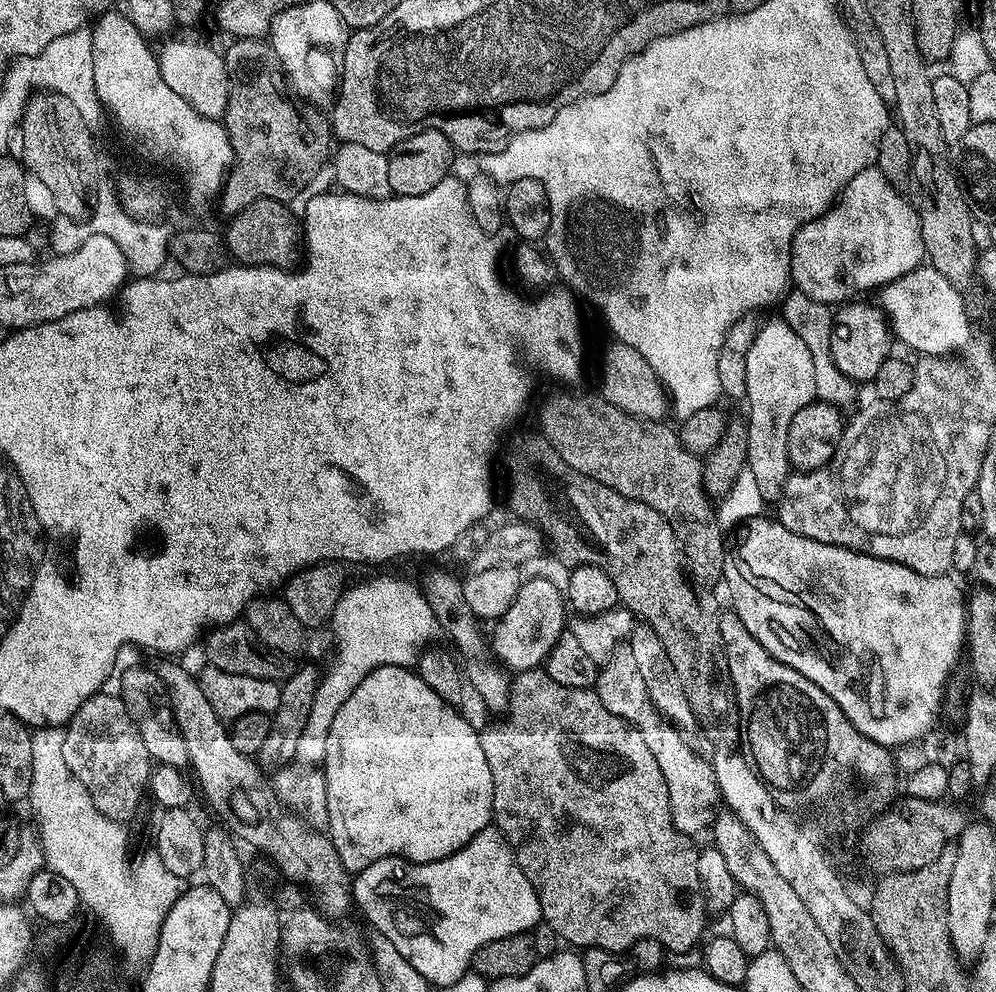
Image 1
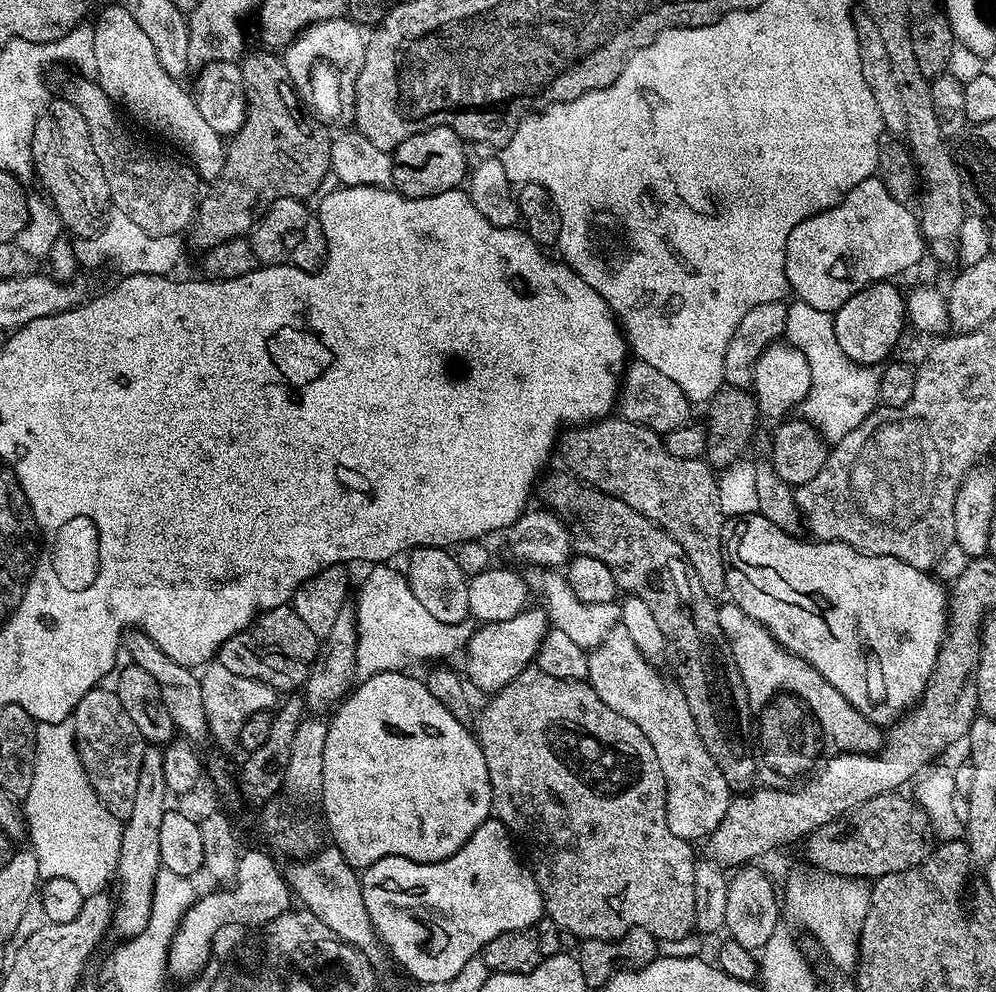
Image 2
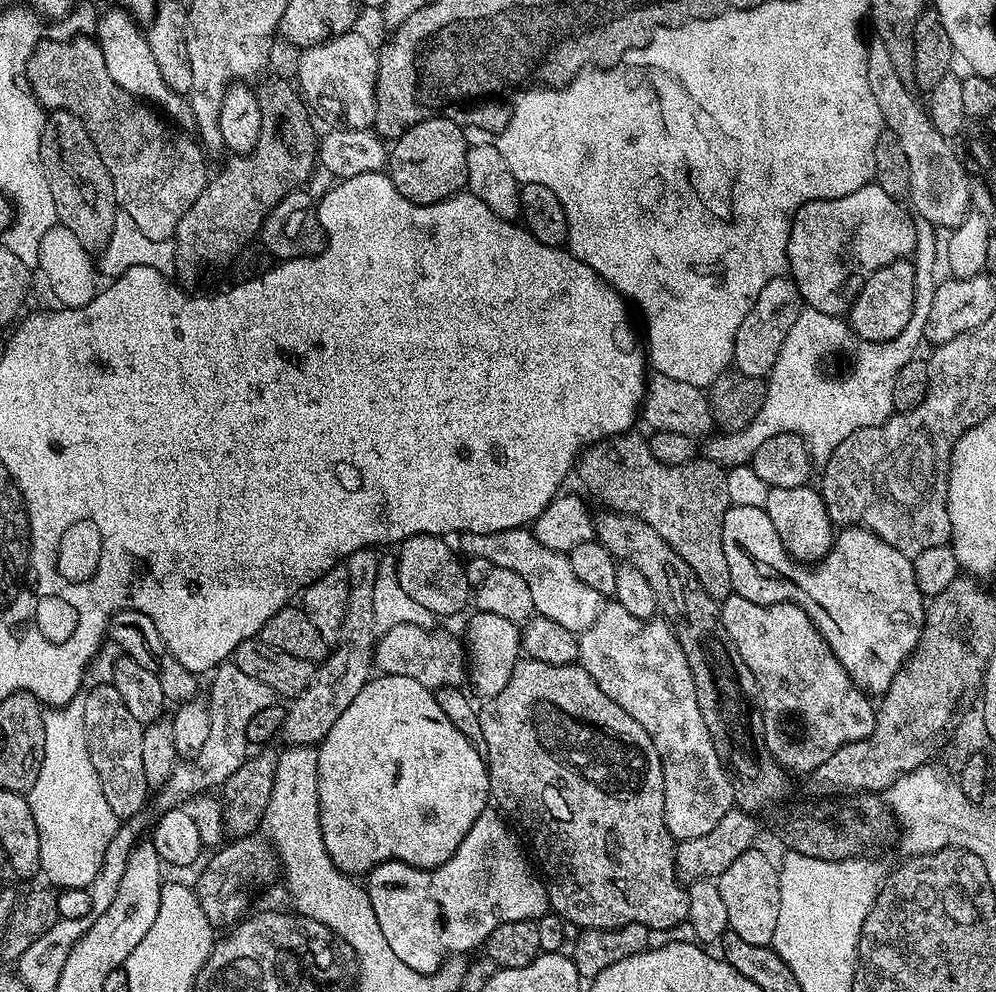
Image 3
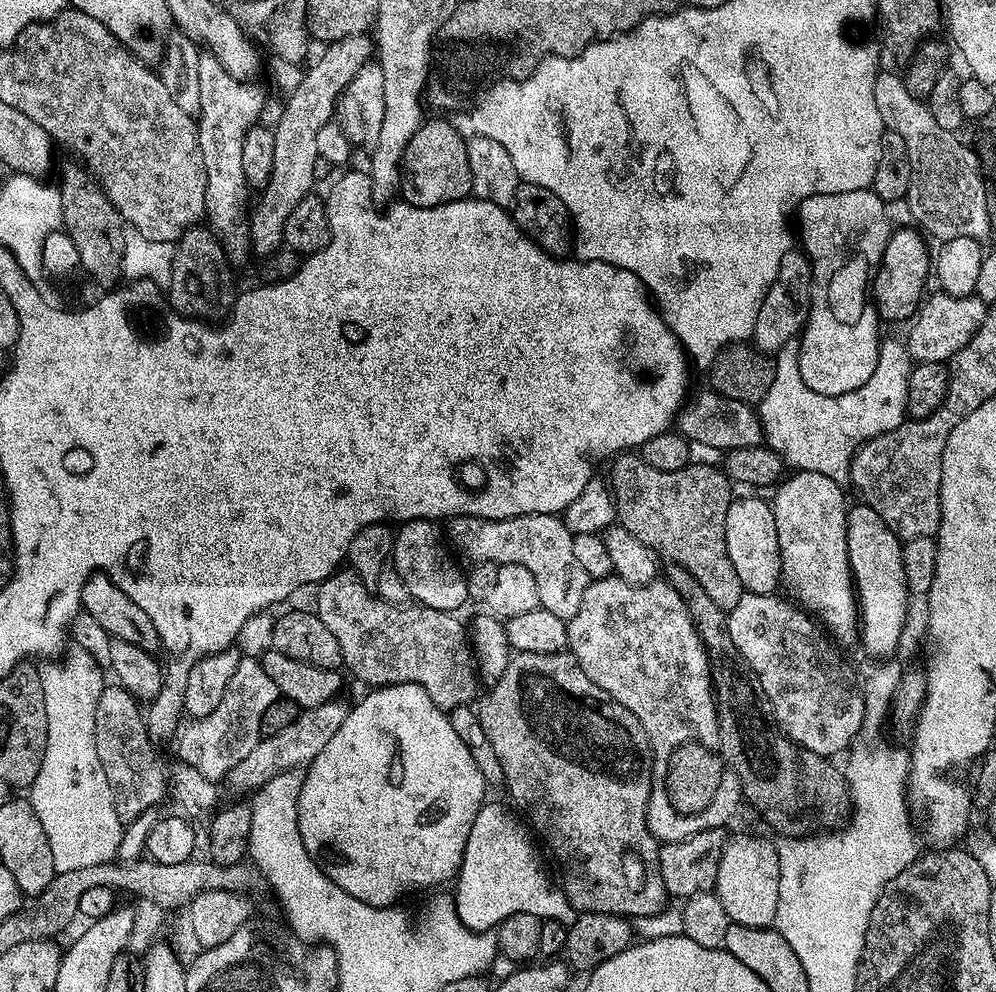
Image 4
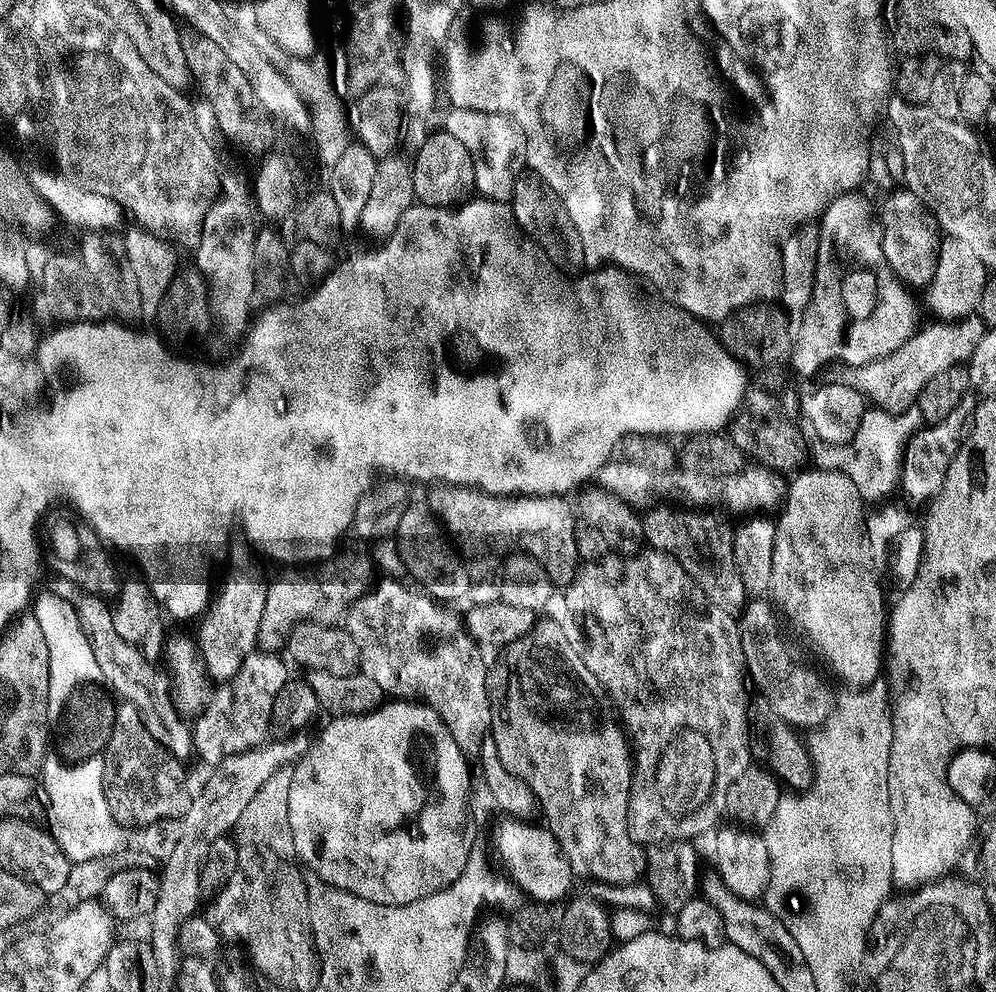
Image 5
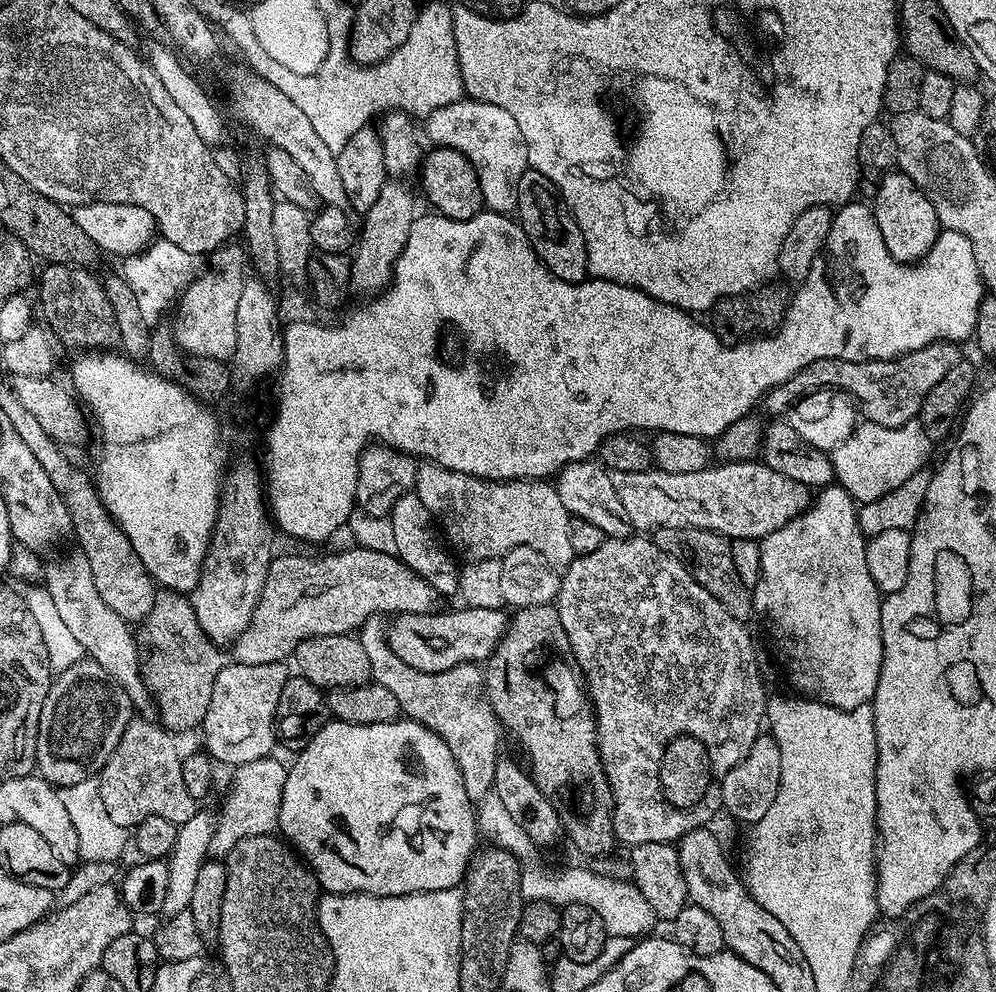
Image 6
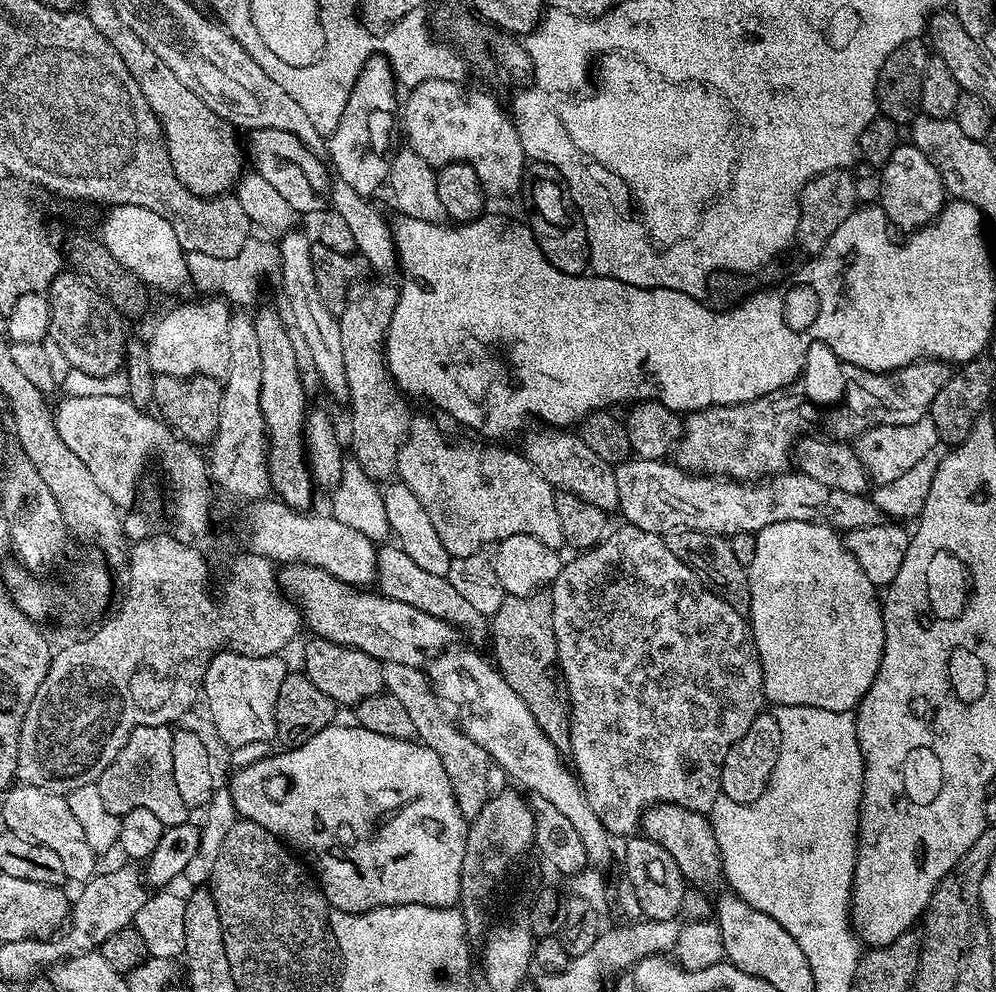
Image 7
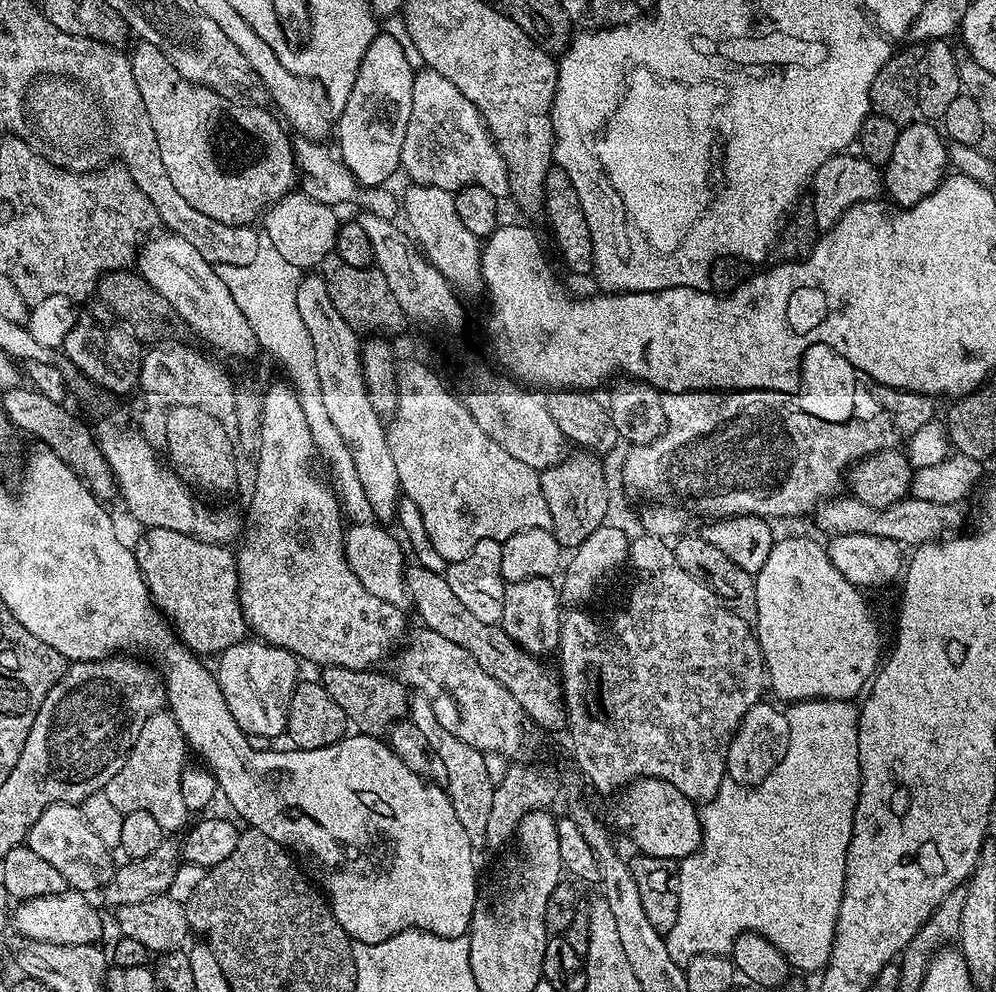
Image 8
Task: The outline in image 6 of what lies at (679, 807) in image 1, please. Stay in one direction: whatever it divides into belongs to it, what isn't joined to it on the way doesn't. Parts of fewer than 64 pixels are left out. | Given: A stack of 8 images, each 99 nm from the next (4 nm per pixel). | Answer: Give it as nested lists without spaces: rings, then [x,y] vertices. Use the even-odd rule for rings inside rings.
[[[633,534],[627,540],[613,540],[606,538],[598,550],[590,550],[590,554],[576,556],[570,566],[563,569],[560,578],[560,592],[554,601],[558,614],[562,618],[562,626],[566,630],[566,638],[570,638],[572,656],[576,659],[576,667],[580,669],[581,677],[588,690],[588,698],[592,702],[592,710],[596,714],[596,749],[600,751],[600,761],[612,791],[612,825],[617,841],[621,845],[635,846],[646,842],[662,842],[672,844],[678,842],[690,830],[705,827],[709,822],[703,807],[676,808],[664,799],[660,789],[660,767],[662,754],[666,746],[675,736],[693,736],[706,746],[710,754],[712,771],[717,777],[724,776],[746,754],[750,754],[750,746],[754,746],[756,739],[762,734],[762,725],[766,720],[766,705],[770,699],[769,693],[764,693],[764,680],[760,677],[760,664],[756,661],[756,648],[752,645],[752,636],[747,632],[745,621],[734,618],[706,590],[692,577],[683,560],[675,560],[666,554],[654,541],[640,534]]]

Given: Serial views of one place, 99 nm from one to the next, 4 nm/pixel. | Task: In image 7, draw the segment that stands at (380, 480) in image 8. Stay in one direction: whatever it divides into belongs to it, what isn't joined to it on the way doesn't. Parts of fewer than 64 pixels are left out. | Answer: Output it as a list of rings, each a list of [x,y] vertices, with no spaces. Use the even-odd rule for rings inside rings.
[[[289,230],[285,232],[283,235],[281,235],[278,240],[278,242],[280,242],[280,252],[278,248],[278,268],[280,264],[280,288],[282,291],[284,291],[284,300],[286,303],[288,303],[288,312],[290,315],[292,315],[293,322],[296,323],[296,330],[294,326],[295,335],[298,337],[299,343],[302,345],[302,348],[303,348],[302,343],[304,343],[304,348],[306,351],[308,351],[308,356],[310,359],[312,359],[312,364],[314,367],[316,367],[316,372],[318,375],[320,375],[321,382],[324,383],[325,386],[328,387],[329,390],[332,391],[334,395],[340,396],[340,398],[344,398],[347,397],[348,395],[348,383],[346,382],[346,366],[342,362],[342,334],[340,333],[340,321],[332,313],[332,311],[328,309],[326,305],[324,305],[324,303],[322,302],[322,294],[318,294],[318,282],[314,282],[314,262],[312,261],[313,241],[310,239],[310,236],[308,240],[308,236],[306,233],[296,231],[297,230]]]

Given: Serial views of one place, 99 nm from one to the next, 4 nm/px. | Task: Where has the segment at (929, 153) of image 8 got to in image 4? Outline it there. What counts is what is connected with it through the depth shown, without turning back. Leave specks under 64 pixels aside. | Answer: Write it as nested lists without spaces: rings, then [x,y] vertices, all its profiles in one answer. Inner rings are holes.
[[[915,227],[900,228],[887,237],[880,266],[870,281],[870,296],[881,321],[905,320],[915,317],[925,299],[924,287],[928,284],[928,271],[933,271],[934,260],[928,257],[929,241]]]

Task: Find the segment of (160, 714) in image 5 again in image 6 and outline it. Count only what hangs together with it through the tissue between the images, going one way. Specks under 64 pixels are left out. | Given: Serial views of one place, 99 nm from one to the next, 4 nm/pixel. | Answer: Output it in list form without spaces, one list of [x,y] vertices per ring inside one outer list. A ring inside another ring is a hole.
[[[80,550],[73,556],[64,556],[61,560],[50,563],[44,569],[44,580],[50,590],[50,598],[54,598],[56,609],[62,617],[64,625],[82,642],[85,653],[114,683],[124,689],[129,701],[140,708],[149,707],[150,693],[142,679],[142,652],[138,640],[132,637],[130,624],[123,620],[114,610],[108,608],[98,594],[90,564]]]

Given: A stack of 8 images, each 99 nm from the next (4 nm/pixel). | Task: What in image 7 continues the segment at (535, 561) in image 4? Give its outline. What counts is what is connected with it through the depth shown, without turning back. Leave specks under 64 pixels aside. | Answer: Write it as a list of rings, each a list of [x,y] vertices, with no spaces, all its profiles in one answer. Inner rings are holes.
[[[420,416],[411,421],[396,455],[395,475],[399,483],[410,486],[418,494],[418,502],[426,508],[442,546],[453,556],[474,556],[483,544],[495,545],[514,534],[530,534],[546,546],[559,549],[564,544],[562,526],[558,526],[558,510],[552,485],[534,470],[534,466],[519,451],[507,452],[504,446],[480,444],[451,444],[440,433],[440,428],[428,416]]]

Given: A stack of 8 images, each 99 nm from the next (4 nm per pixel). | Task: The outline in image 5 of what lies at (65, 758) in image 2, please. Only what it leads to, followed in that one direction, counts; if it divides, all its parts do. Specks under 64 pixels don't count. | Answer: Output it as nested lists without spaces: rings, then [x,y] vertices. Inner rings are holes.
[[[52,592],[44,593],[40,601],[35,601],[34,615],[36,621],[42,626],[42,638],[46,640],[48,651],[48,670],[50,682],[48,683],[48,706],[56,710],[68,700],[68,695],[75,688],[83,684],[97,684],[102,681],[102,670],[98,670],[98,662],[94,659],[94,650],[86,638],[86,634],[80,629],[80,619],[76,613],[77,605]],[[88,754],[77,764],[45,763],[42,769],[42,796],[48,799],[46,827],[58,842],[62,854],[73,864],[86,858],[102,858],[106,854],[125,851],[129,833],[110,814],[104,793],[104,758]]]

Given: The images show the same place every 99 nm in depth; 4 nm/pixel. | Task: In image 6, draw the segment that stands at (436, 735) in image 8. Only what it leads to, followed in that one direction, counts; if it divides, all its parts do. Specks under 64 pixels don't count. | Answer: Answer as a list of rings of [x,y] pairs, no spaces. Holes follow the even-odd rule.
[[[369,618],[360,625],[358,629],[358,639],[362,642],[362,650],[366,650],[366,658],[370,658],[370,670],[372,680],[375,683],[386,686],[394,698],[398,698],[398,706],[401,713],[409,720],[417,720],[422,726],[434,730],[450,746],[450,754],[454,754],[454,762],[458,762],[458,770],[462,774],[462,786],[466,786],[466,794],[473,802],[479,802],[487,791],[492,790],[494,782],[494,770],[496,762],[501,755],[500,736],[502,729],[500,721],[496,718],[496,713],[492,711],[492,705],[482,695],[482,672],[475,663],[459,664],[445,672],[423,672],[414,670],[414,666],[406,666],[394,650],[390,650],[388,645],[388,629],[385,621],[380,618]]]

